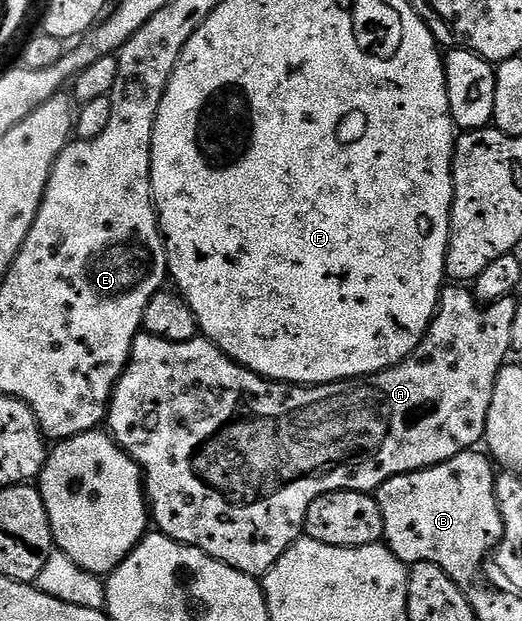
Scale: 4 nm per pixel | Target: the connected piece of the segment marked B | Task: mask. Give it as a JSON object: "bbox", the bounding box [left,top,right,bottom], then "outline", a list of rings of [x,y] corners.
{"bbox":[374,450,504,589],"outline":[[[479,450],[463,451],[458,453],[458,457],[450,457],[450,461],[439,463],[433,467],[428,467],[424,471],[412,471],[409,475],[399,475],[398,477],[390,477],[390,481],[386,481],[374,492],[376,504],[382,509],[382,521],[384,522],[384,538],[383,542],[389,549],[397,555],[405,565],[414,563],[433,563],[442,568],[446,574],[451,577],[459,587],[471,589],[476,583],[476,574],[480,571],[480,562],[484,558],[491,556],[496,548],[500,546],[500,538],[504,536],[504,522],[502,521],[502,513],[500,512],[500,504],[496,501],[496,476],[497,472],[492,471],[494,463],[487,454],[481,453]]]}

